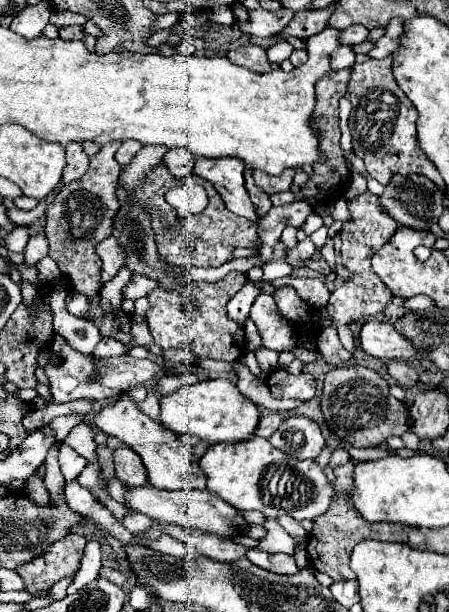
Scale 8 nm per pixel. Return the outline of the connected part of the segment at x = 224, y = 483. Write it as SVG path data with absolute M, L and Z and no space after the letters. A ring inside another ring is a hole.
M263 437L235 445L209 445L199 465L207 477L207 489L229 501L235 509L257 509L271 517L289 515L303 521L323 515L333 501L333 485L315 461L299 461L275 449Z

